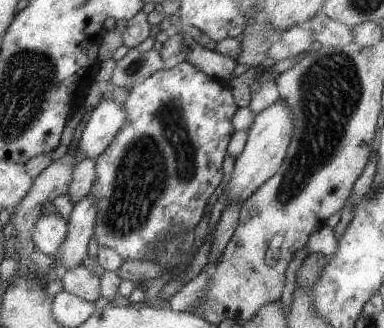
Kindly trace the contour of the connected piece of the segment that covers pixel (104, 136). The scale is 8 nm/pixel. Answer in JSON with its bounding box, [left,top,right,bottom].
[76,99,126,158]

